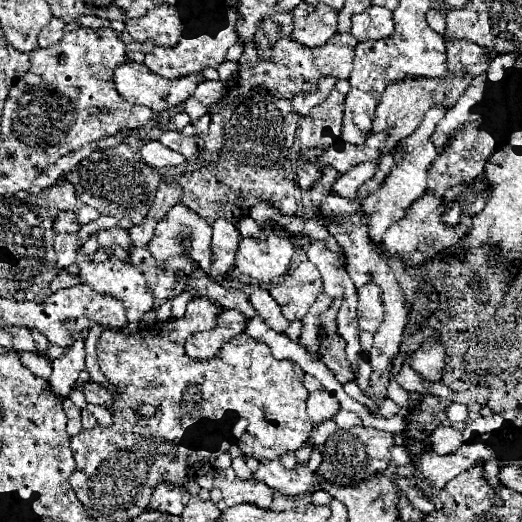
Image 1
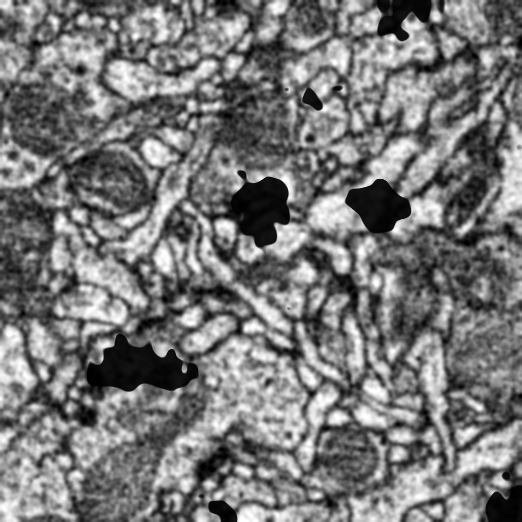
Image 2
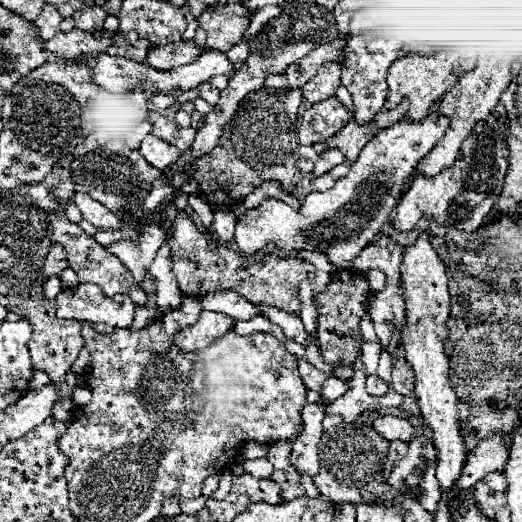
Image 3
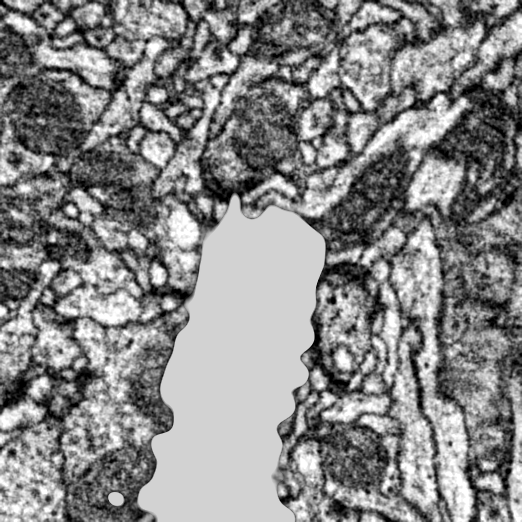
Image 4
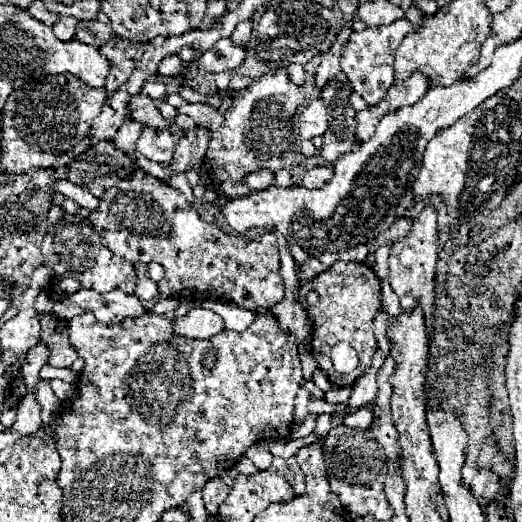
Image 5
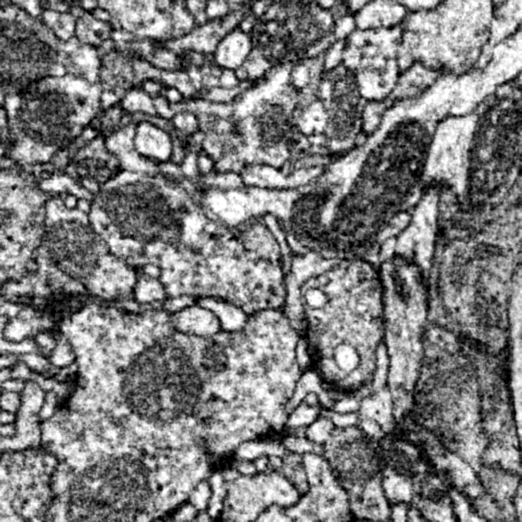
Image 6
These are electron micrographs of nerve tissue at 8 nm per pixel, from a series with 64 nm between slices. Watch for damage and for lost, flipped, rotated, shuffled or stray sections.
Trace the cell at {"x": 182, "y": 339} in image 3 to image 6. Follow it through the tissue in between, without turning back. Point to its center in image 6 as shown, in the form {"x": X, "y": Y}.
{"x": 193, "y": 320}

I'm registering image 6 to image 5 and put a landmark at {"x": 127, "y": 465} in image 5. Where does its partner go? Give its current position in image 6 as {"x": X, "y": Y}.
{"x": 127, "y": 465}

